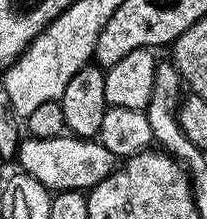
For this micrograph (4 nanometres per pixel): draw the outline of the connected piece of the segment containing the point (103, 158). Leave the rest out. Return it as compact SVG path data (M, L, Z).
M73 136L48 140L27 137L19 144L16 162L22 165L19 166L21 173L30 174L36 180L40 180L40 184L44 184L51 192L59 190L89 192L116 168L114 154L108 152L108 148L104 148L101 142Z

